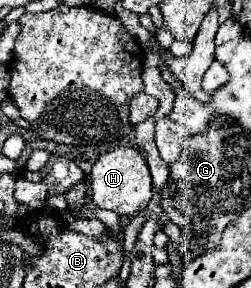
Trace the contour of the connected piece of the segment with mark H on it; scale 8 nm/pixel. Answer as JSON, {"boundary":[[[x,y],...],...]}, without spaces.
{"boundary":[[[117,147],[99,157],[91,171],[91,187],[93,187],[93,203],[99,209],[115,211],[117,215],[135,217],[139,211],[147,209],[151,201],[151,175],[143,161],[143,155],[133,147]]]}

